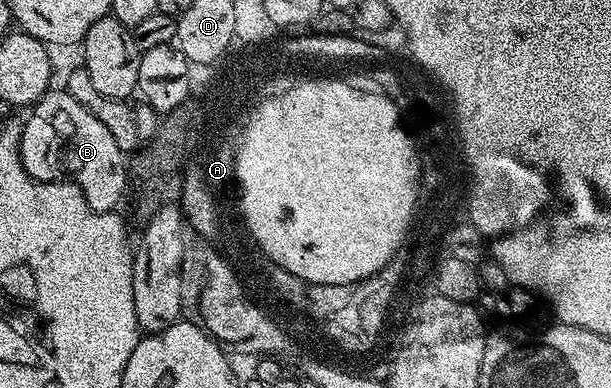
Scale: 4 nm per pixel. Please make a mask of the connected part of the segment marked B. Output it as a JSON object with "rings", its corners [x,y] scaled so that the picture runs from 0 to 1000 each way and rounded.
{"rings":[[[83,232],[67,247],[47,281],[49,302],[34,322],[36,356],[29,392],[36,402],[39,438],[54,464],[69,464],[74,474],[115,466],[126,474],[137,500],[144,531],[152,546],[185,546],[195,531],[200,503],[209,495],[209,402],[190,376],[183,345],[118,242],[106,232]]]}

